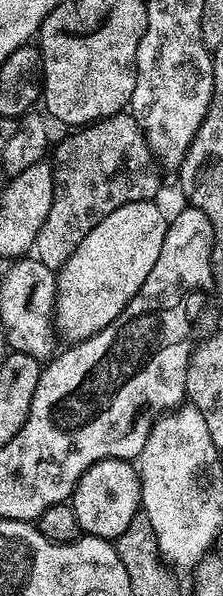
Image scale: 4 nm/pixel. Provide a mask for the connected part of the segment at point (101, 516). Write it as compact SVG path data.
M106 458L93 464L79 478L69 505L73 508L79 529L84 535L108 540L118 538L141 510L138 469L122 458Z

